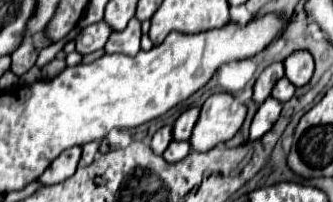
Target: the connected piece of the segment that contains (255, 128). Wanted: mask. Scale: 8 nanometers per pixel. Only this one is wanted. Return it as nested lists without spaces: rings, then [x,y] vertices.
[[[267,98],[259,106],[259,110],[251,122],[251,138],[249,140],[259,140],[265,132],[269,132],[271,126],[275,124],[275,120],[279,118],[279,112],[281,112],[281,104],[275,98]]]

